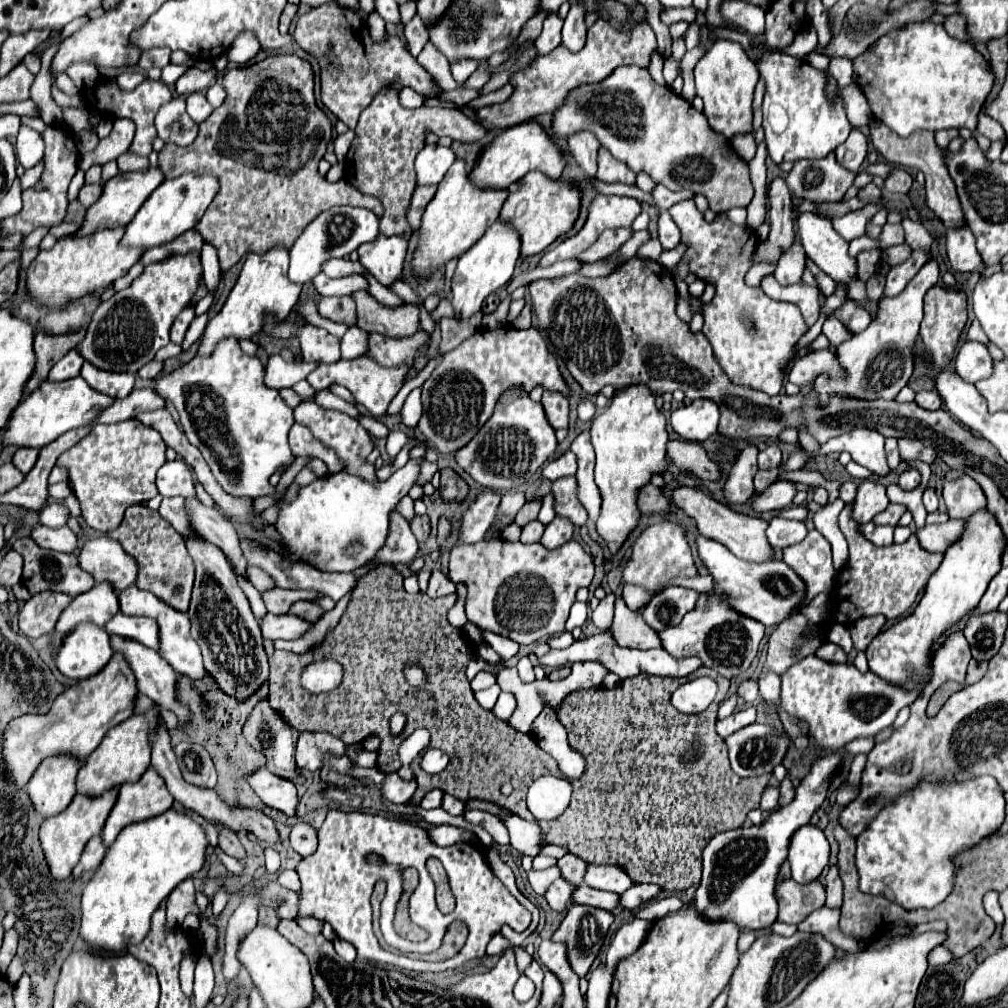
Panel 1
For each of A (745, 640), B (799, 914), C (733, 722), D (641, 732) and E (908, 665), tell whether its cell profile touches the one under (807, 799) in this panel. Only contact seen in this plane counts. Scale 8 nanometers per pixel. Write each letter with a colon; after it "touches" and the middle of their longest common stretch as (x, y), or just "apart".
A: apart
B: touches (776, 901)
C: apart
D: touches (707, 844)
E: apart

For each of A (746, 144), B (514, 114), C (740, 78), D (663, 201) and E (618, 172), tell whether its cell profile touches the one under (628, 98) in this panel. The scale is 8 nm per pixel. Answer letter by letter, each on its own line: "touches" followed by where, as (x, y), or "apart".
A: touches (736, 152)
B: touches (597, 81)
C: touches (714, 128)
D: touches (674, 190)
E: touches (618, 159)

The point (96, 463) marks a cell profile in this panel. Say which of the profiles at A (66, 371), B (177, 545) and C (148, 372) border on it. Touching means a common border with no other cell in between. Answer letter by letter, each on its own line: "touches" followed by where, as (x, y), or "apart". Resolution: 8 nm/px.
A: apart
B: touches (123, 515)
C: apart

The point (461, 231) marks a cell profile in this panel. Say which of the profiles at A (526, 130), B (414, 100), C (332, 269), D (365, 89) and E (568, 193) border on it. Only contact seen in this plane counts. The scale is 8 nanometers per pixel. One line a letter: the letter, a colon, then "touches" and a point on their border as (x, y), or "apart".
A: touches (482, 188)
B: apart
C: apart
D: apart
E: touches (503, 204)

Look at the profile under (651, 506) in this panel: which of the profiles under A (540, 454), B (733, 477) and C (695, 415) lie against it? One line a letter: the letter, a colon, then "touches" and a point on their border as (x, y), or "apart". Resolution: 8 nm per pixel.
A: apart
B: apart
C: apart

